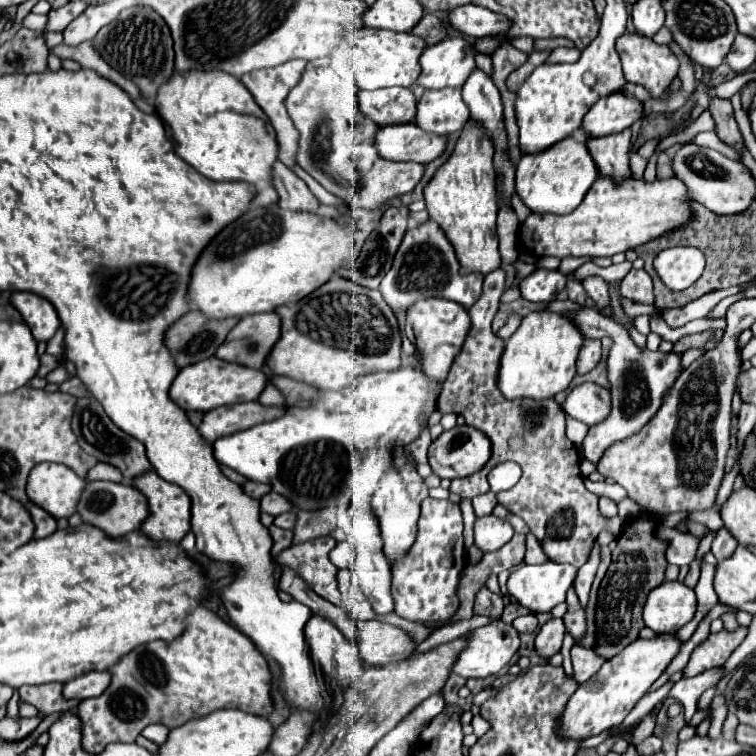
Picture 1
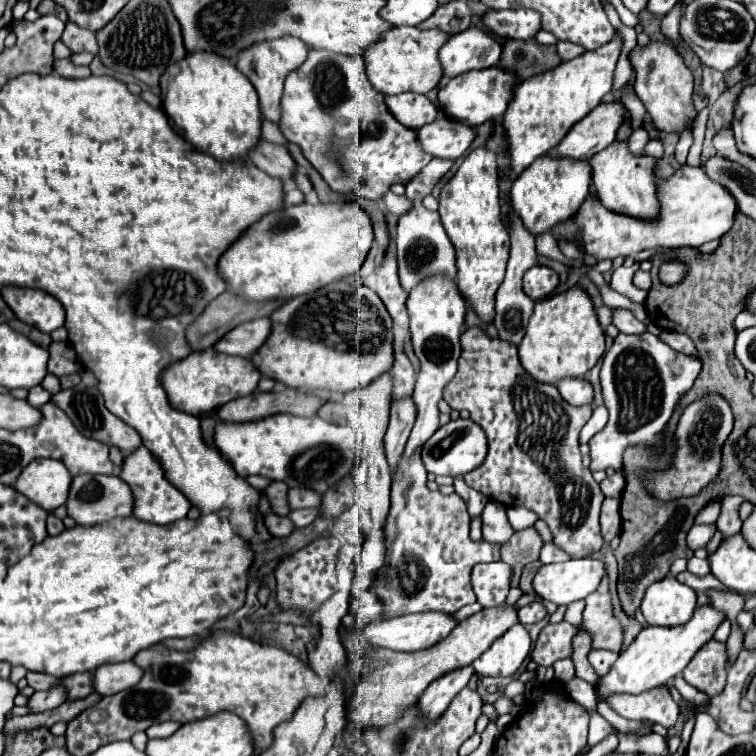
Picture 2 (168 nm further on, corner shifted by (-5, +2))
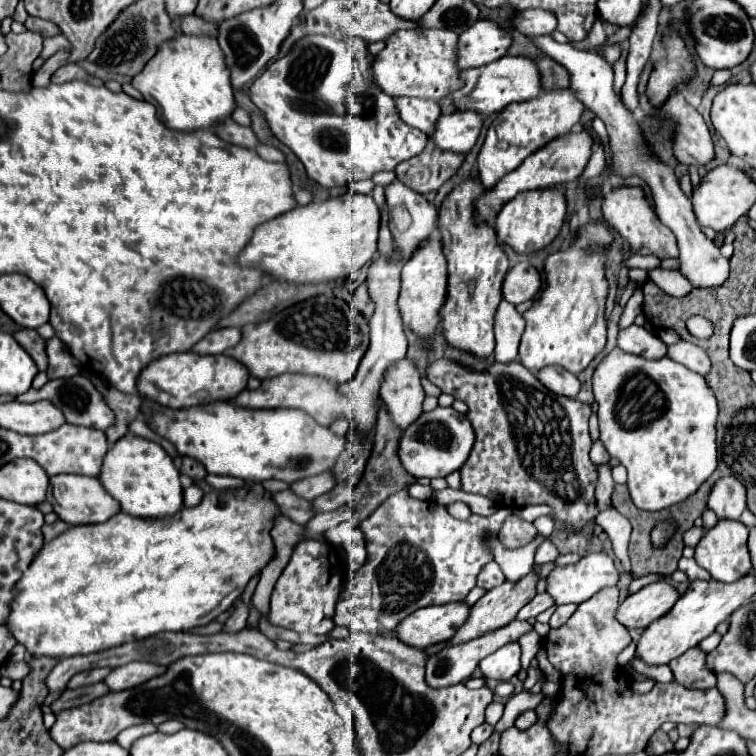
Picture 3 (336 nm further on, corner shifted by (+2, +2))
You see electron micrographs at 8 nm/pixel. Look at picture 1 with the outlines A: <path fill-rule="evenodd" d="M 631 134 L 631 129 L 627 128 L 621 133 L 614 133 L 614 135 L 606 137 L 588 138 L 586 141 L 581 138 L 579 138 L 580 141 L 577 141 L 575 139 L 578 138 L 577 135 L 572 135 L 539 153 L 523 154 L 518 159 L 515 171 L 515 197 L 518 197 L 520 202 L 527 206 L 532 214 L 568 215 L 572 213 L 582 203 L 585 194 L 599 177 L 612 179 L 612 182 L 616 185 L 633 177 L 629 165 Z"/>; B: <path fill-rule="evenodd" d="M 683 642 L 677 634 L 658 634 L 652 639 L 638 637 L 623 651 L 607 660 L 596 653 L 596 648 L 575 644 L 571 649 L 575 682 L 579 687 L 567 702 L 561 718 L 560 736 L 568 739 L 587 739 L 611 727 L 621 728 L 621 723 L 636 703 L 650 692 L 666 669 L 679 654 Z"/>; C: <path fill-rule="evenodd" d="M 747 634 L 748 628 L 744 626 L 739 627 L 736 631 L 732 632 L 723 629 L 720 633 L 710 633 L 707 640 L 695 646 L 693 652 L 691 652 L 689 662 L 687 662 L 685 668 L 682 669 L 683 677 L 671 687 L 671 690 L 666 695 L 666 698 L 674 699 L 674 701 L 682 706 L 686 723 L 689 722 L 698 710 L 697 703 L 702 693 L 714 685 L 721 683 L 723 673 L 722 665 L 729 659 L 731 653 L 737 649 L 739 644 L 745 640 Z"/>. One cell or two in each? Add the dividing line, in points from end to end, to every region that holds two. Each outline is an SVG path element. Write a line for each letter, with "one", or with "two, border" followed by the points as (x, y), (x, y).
A: two, border (585, 141), (584, 144), (587, 152), (599, 176)
B: two, border (606, 660), (594, 674), (579, 684)
C: two, border (721, 666), (704, 670), (694, 676), (683, 677)

